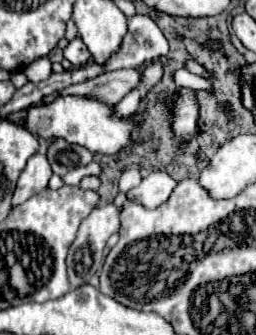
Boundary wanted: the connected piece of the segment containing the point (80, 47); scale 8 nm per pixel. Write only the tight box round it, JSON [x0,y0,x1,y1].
[65,37,91,67]

